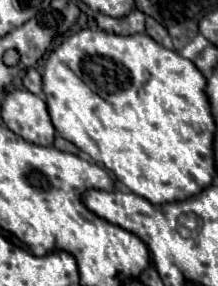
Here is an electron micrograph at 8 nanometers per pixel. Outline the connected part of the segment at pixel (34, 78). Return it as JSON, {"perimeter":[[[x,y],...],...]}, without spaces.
{"perimeter":[[[28,68],[28,70],[26,70],[26,74],[24,74],[24,78],[22,78],[22,84],[24,84],[32,94],[36,94],[36,96],[42,94],[42,78],[40,78],[40,74],[38,74],[36,68]]]}

